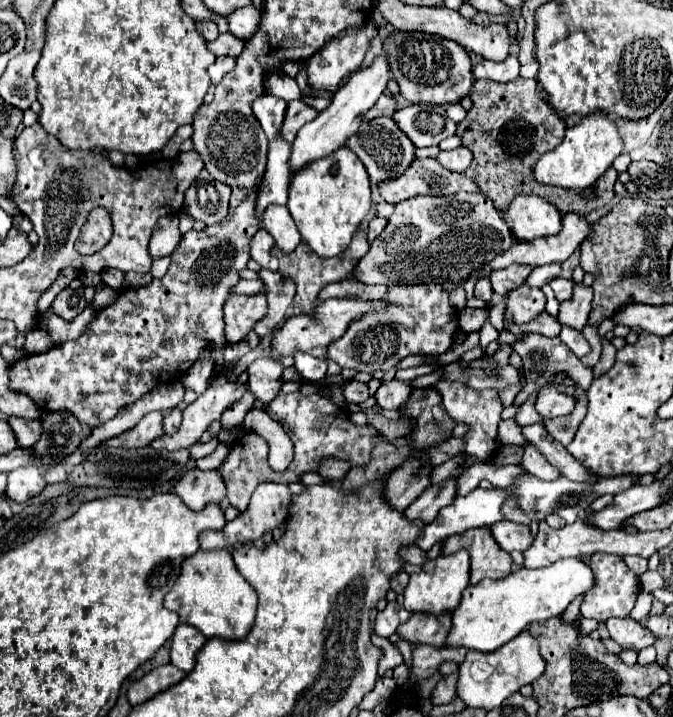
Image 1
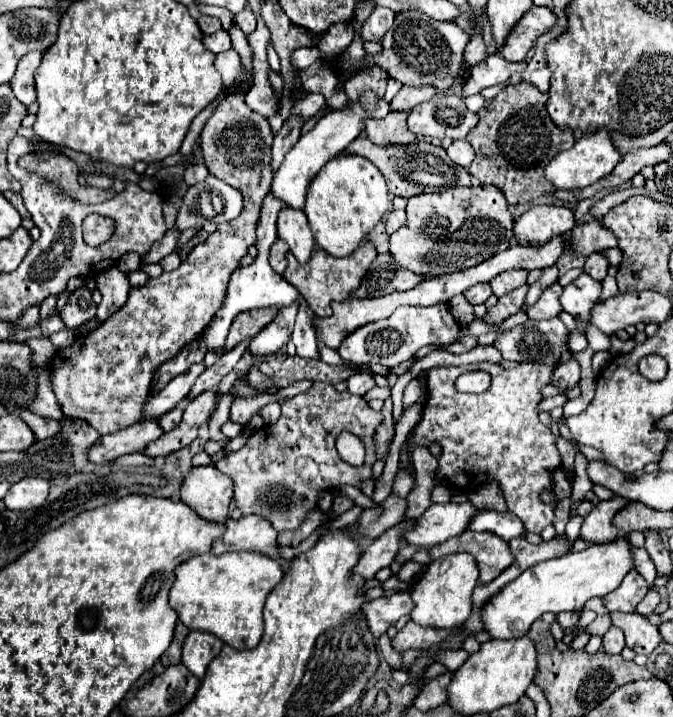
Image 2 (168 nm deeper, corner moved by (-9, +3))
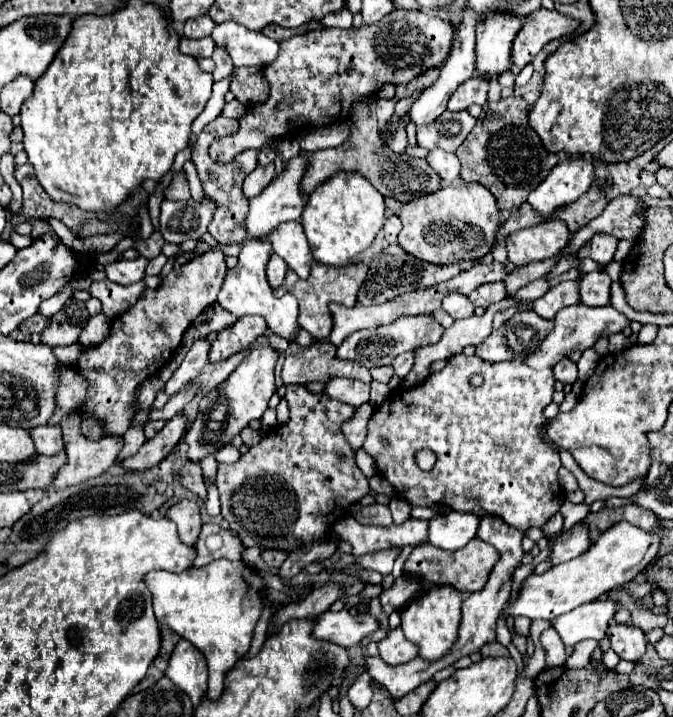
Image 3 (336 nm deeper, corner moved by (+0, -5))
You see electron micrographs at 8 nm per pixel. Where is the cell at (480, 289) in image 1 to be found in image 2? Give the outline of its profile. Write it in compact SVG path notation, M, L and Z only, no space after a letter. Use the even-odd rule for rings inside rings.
M477 284L477 286L469 288L463 296L465 296L473 306L475 306L475 304L485 304L485 300L491 296L491 288L489 288L489 284Z

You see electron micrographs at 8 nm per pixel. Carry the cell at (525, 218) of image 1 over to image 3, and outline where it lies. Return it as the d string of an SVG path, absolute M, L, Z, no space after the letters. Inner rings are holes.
M558 218L546 220L532 228L522 228L520 232L512 232L506 240L508 262L514 266L524 266L534 260L546 260L558 254L568 240L568 226Z

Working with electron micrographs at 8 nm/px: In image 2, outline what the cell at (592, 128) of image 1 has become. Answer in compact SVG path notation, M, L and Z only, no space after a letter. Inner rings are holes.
M597 130L593 134L585 134L581 140L575 142L573 148L557 154L549 166L545 168L545 176L547 180L559 188L559 190L573 190L573 188L585 188L595 184L597 180L601 180L603 176L607 176L615 164L621 160L621 156L617 156L617 152L613 150L611 138L607 130Z

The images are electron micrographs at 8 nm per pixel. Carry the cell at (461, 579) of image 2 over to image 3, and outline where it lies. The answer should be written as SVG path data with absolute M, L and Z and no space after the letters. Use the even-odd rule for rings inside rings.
M434 586L420 598L412 600L402 616L402 630L410 642L414 642L420 648L420 656L424 660L438 660L444 654L450 652L456 636L458 636L458 624L460 624L460 606L462 606L462 592L456 588L446 586Z

